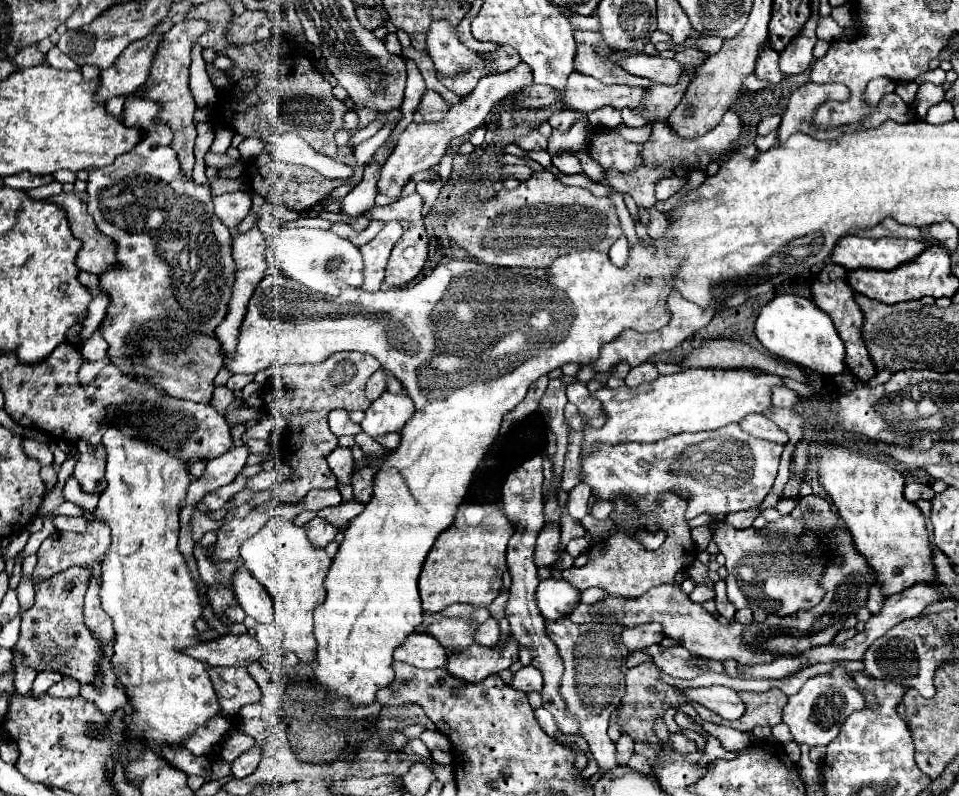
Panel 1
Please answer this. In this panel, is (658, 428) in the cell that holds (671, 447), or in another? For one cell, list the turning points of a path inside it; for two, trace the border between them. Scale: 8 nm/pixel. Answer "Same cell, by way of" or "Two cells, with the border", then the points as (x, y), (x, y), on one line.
Two cells, with the border (607, 445), (622, 445), (628, 442), (654, 443), (676, 434), (698, 433), (722, 428)

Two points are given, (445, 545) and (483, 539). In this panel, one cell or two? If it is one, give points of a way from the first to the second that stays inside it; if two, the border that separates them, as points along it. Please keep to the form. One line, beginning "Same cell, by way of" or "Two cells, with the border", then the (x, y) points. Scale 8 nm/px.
Same cell, by way of (464, 543)

